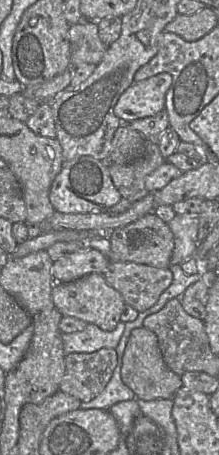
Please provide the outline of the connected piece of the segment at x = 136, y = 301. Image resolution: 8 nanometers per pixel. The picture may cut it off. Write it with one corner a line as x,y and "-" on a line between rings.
111,262
103,276
138,312
151,308
173,280
170,268
134,262

